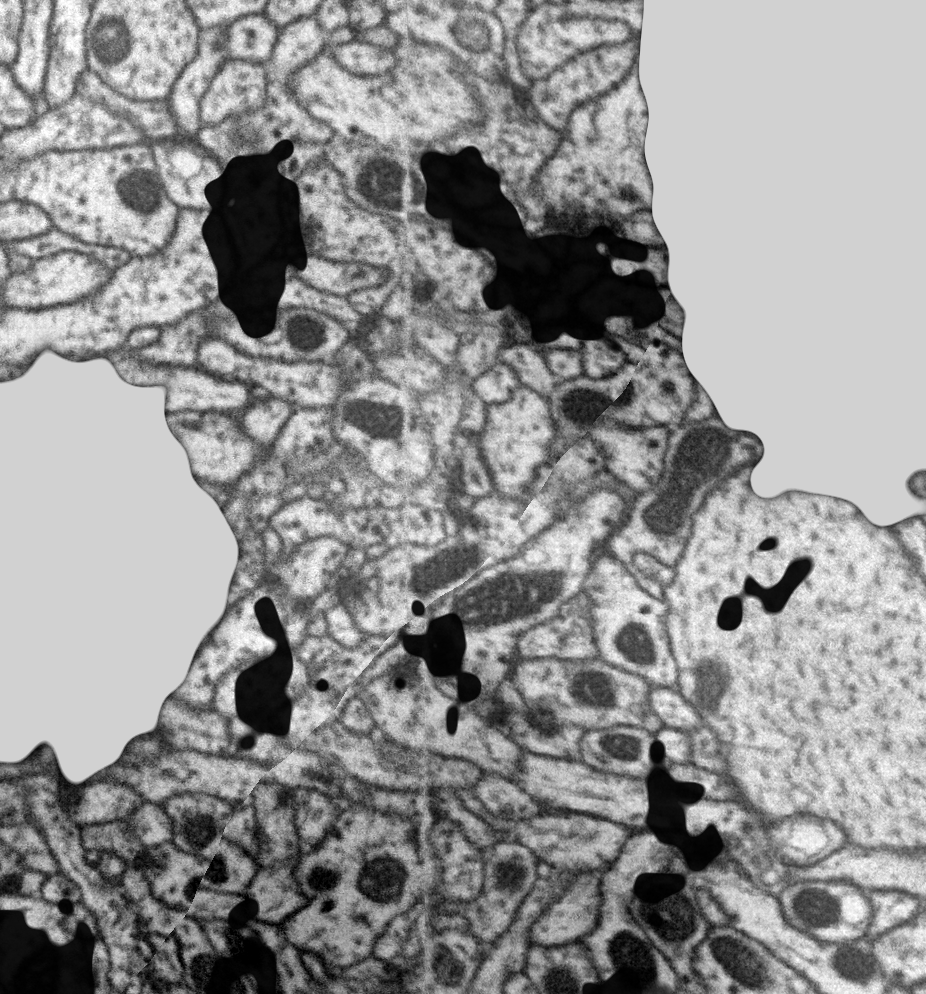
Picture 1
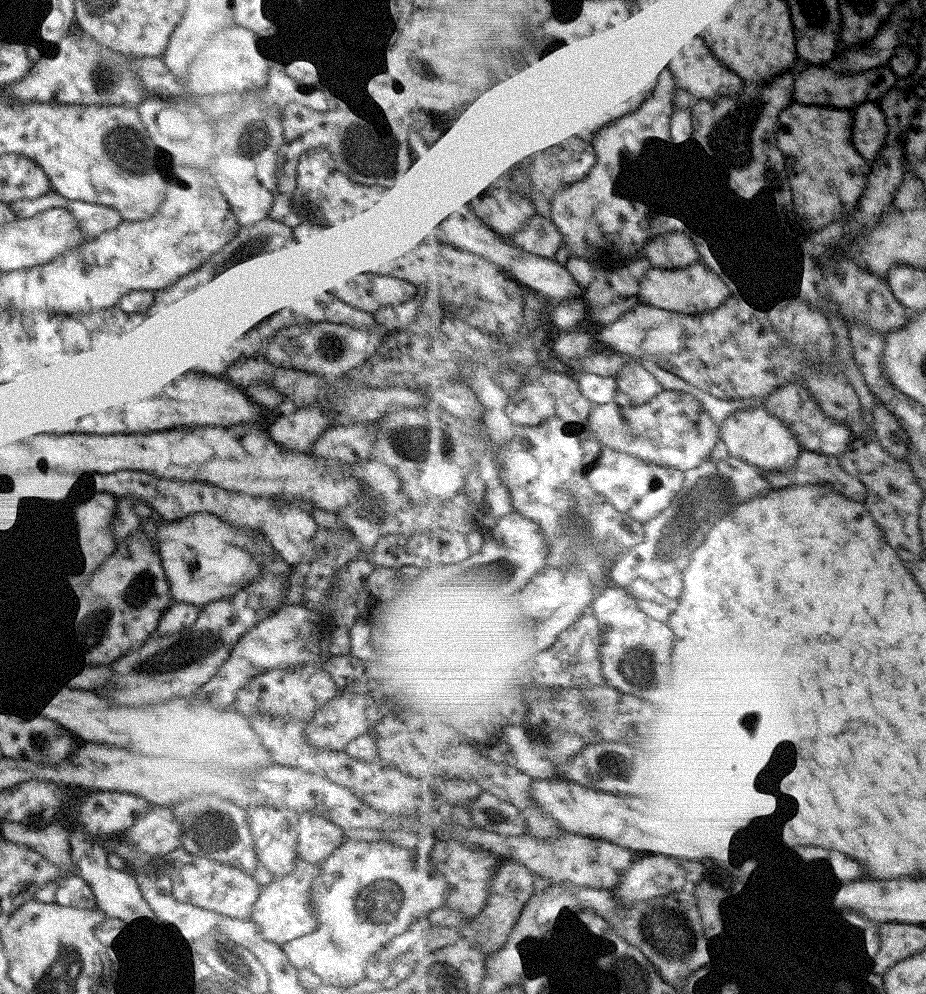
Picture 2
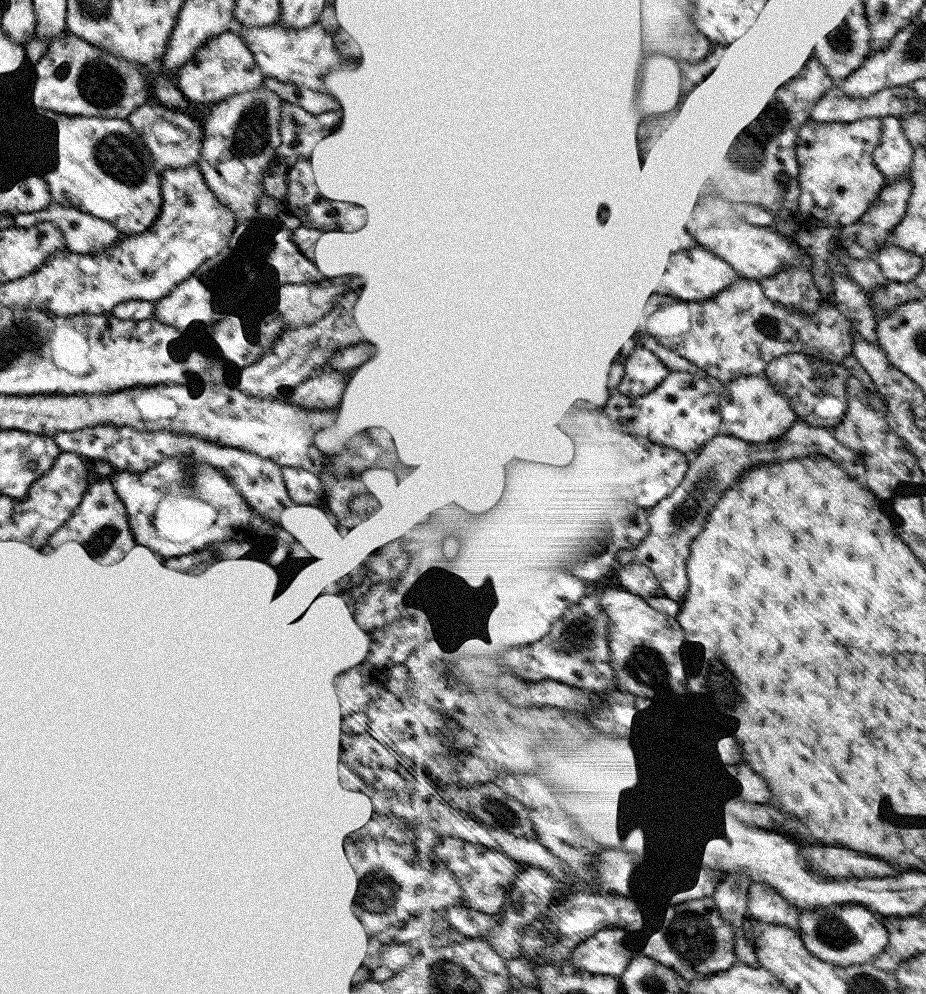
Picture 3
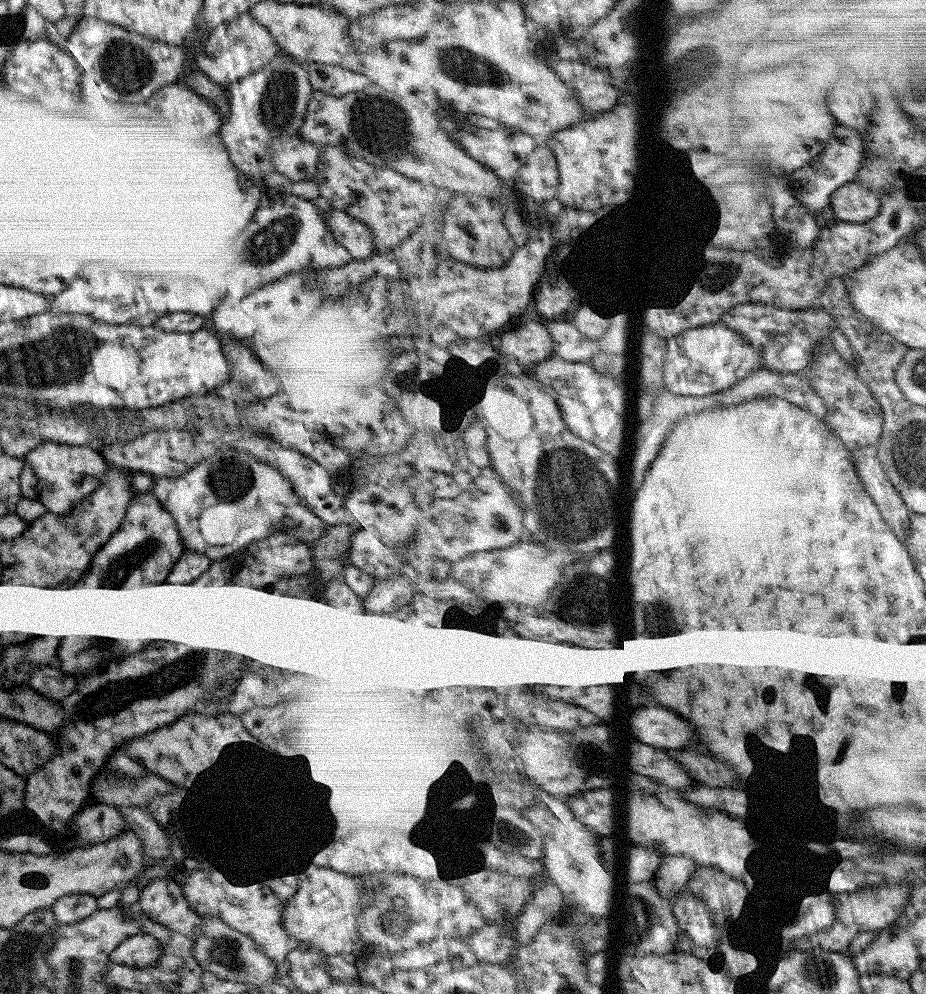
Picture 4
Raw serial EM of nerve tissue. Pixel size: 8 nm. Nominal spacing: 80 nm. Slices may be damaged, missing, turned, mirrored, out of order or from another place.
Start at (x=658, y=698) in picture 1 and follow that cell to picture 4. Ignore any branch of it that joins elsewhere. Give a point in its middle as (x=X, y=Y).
(x=656, y=727)

